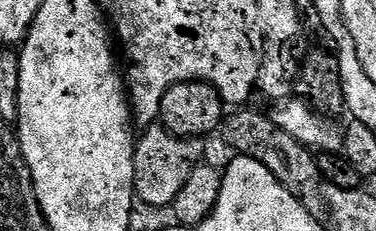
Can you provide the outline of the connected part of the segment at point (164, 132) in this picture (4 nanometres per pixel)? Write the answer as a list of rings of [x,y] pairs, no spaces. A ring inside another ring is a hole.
[[[155,122],[145,129],[146,132],[137,137],[134,146],[134,191],[137,199],[154,208],[169,209],[173,205],[176,194],[188,182],[188,174],[203,163],[203,141],[198,138],[174,136],[161,123]]]

